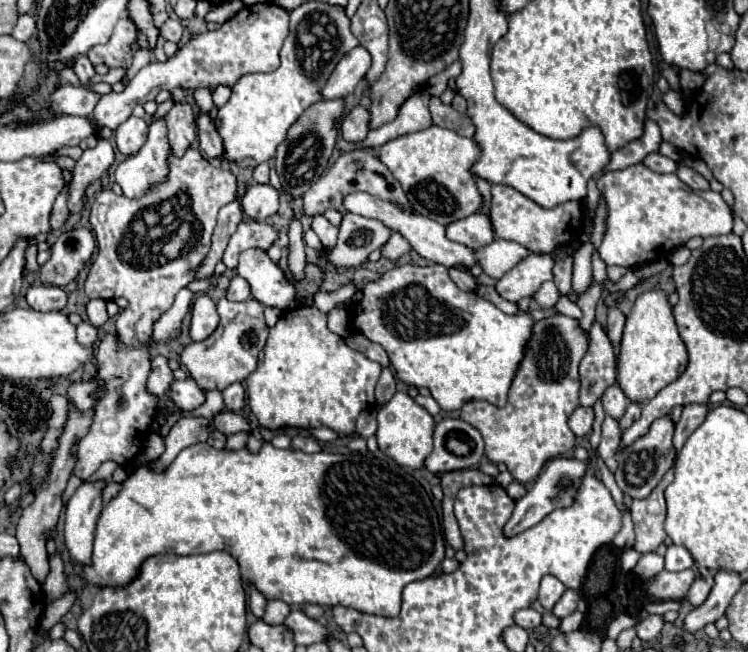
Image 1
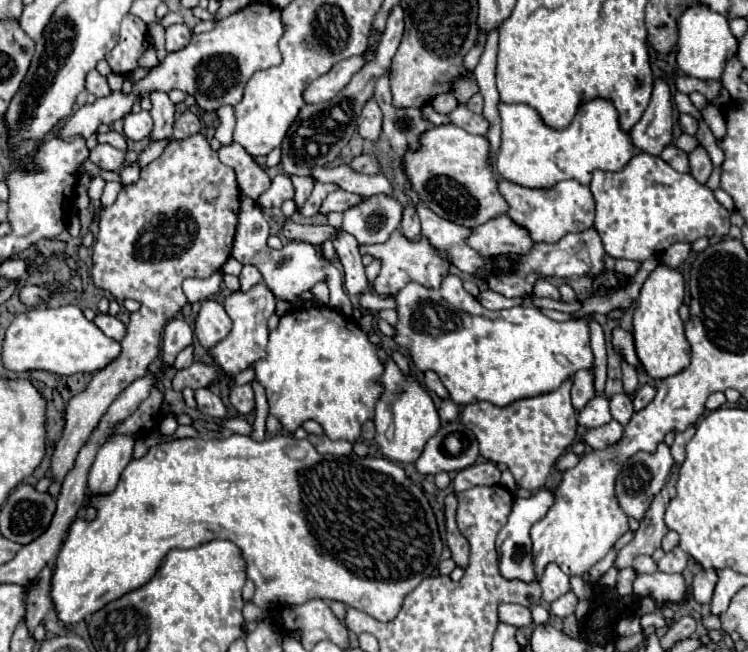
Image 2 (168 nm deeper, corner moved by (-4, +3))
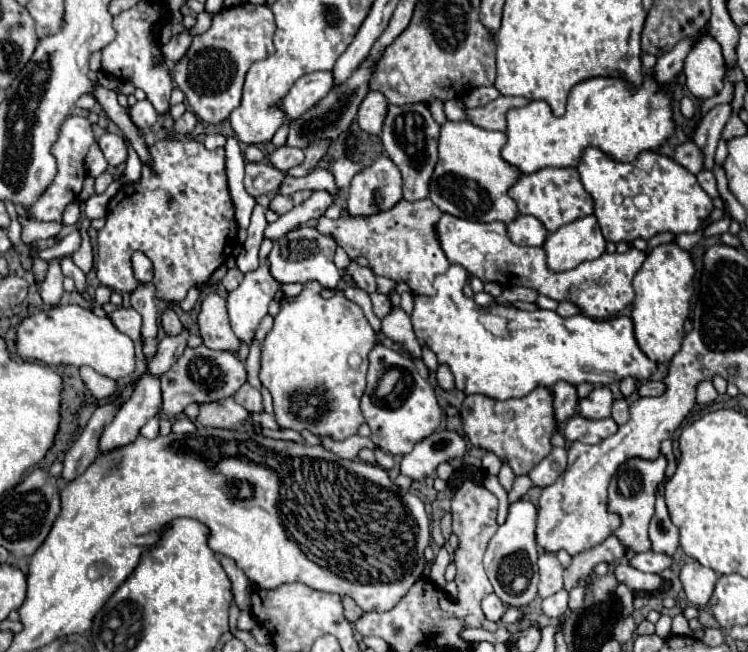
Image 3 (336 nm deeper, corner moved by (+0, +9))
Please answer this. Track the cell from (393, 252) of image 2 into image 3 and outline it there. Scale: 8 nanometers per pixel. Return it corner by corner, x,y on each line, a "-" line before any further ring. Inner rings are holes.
428,198
418,202
400,200
392,210
374,216
350,218
346,212
342,212
338,220
322,216
316,224
316,230
324,236
332,236
352,260
364,256
368,260
368,266
378,276
392,278
394,282
406,282
414,292
434,296
434,278
450,268
450,262
446,260
434,232
434,224
440,218
440,214
442,212

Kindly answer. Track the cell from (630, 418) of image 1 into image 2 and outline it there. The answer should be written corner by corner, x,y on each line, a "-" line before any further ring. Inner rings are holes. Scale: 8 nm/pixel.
644,384
644,386
636,392
636,396
634,396
634,410
642,410
644,406
648,406
648,402
650,402
654,396
656,396
654,386

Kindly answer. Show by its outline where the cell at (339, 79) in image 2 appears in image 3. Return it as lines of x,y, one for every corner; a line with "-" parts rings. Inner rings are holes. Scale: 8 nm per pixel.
312,72
302,76
280,102
280,108
286,112
290,120
302,116
308,108
312,108
318,100
322,100
334,86
332,72

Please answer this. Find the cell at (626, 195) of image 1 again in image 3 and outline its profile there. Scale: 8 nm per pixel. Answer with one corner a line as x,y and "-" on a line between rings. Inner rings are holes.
586,148
578,164
578,174
586,192
594,200
594,216
608,242
634,242
636,238
650,240
660,232
692,234
700,230
714,210
712,198
702,190
694,174
672,158
652,150
638,154
630,164
622,164
598,148

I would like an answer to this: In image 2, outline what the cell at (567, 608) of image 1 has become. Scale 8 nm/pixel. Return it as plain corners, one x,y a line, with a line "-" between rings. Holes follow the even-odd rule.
568,592
568,594
560,596
558,600
554,600
554,602
550,604
550,612
552,612
554,616
558,616
558,618
566,618
566,616
574,614
576,604
578,604
576,594
574,594
574,592

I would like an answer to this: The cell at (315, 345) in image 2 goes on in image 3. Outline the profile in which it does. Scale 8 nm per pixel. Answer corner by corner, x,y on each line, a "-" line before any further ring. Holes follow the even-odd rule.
308,282
294,302
282,302
278,316
274,318
274,328
262,342
262,370
260,380
270,390
274,400
274,416
280,428
292,428
300,432
308,428
316,436
332,436
344,440
358,432
364,416
360,412
360,398
366,388
368,354
376,346
376,332
364,318
360,306
336,292
334,298
320,298
322,286
318,282
-
324,414
332,414
332,424
324,422

